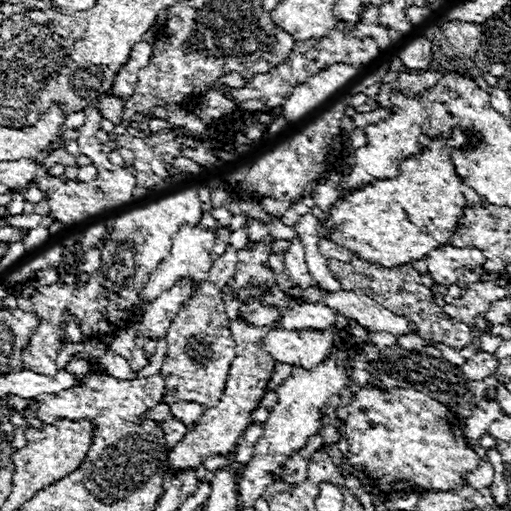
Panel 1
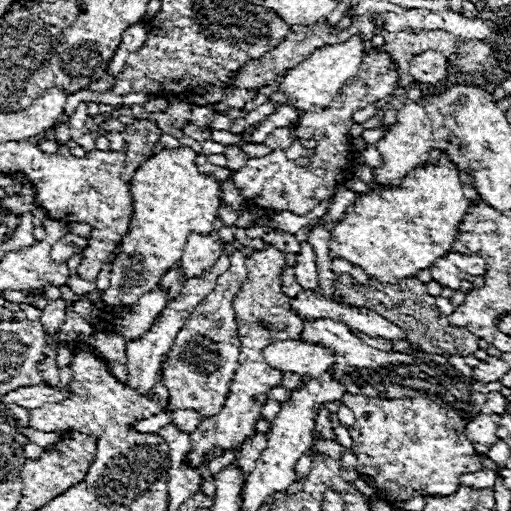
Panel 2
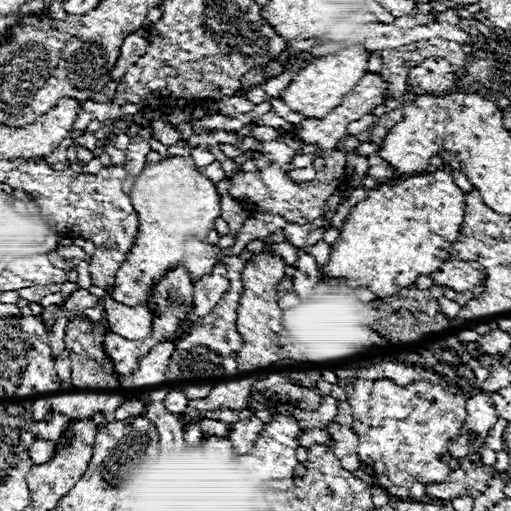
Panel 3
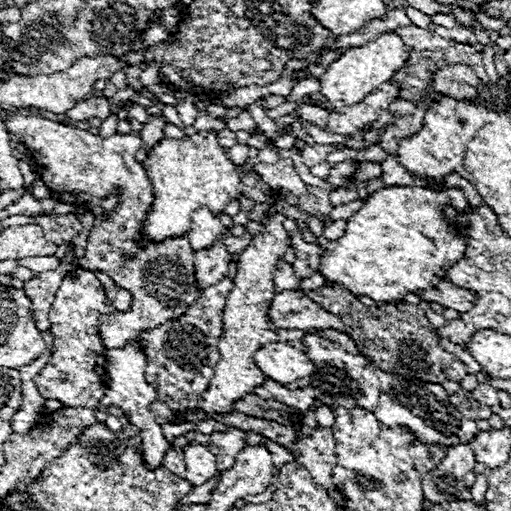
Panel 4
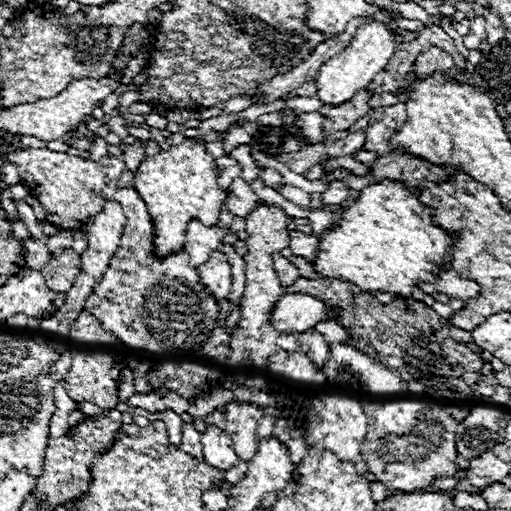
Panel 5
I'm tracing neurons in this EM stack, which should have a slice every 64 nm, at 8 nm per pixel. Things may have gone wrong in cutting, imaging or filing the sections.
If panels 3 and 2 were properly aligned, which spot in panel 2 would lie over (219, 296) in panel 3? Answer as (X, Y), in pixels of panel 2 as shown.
(217, 282)

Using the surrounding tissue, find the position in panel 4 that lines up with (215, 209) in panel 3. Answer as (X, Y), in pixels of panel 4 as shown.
(228, 193)

